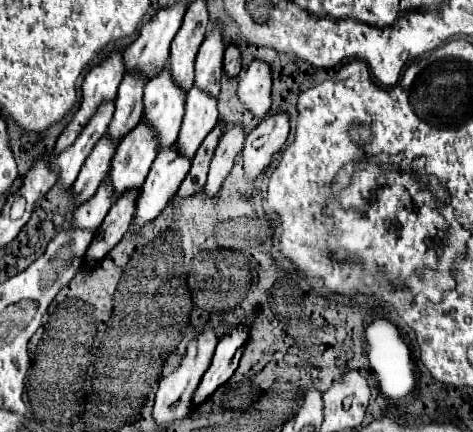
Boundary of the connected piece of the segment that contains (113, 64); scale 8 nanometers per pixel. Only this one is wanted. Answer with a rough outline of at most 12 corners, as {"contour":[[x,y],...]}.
{"contour":[[113,52],[85,76],[79,112],[55,144],[55,156],[77,140],[99,104],[115,100],[125,68]]}

